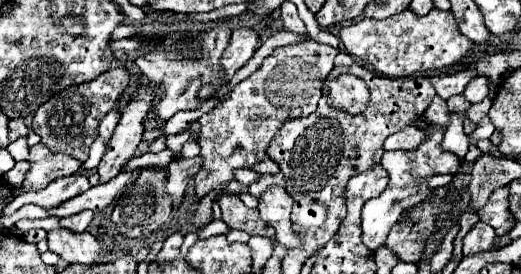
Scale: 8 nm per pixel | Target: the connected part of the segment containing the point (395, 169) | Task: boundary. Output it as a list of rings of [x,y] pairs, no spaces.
[[[424,120],[416,122],[416,126],[428,130],[430,138],[424,140],[418,148],[414,148],[410,152],[384,152],[380,164],[382,164],[382,168],[386,168],[386,172],[390,176],[390,182],[378,198],[368,200],[362,206],[362,242],[370,250],[376,250],[378,246],[382,246],[386,242],[386,236],[388,236],[390,228],[400,220],[404,210],[412,208],[416,202],[424,200],[430,194],[430,188],[426,188],[420,182],[420,178],[430,176],[430,174],[456,174],[458,168],[460,168],[460,160],[454,154],[448,154],[448,152],[440,150],[440,138],[444,136],[444,128],[426,124]]]

